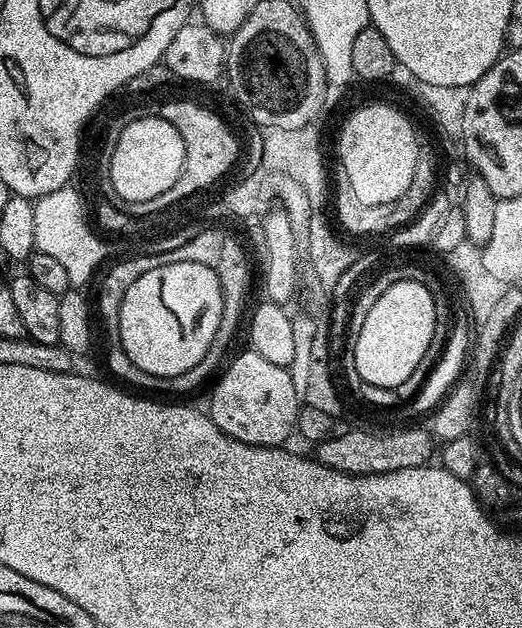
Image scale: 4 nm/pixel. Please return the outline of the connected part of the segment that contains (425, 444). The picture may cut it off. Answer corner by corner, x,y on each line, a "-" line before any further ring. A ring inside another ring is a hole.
353,427
347,435
320,442
316,446
315,457
327,467
344,473
390,473
430,464
435,457
433,445
435,438
428,428
397,429
394,433
364,433
359,427

